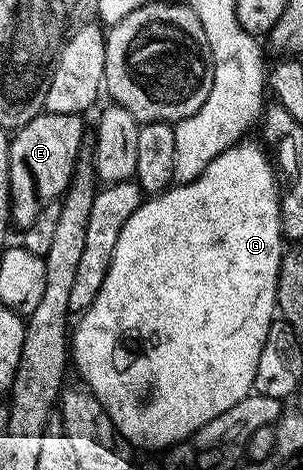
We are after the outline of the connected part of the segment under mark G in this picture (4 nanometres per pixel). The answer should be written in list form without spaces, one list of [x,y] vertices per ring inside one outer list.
[[[246,138],[224,150],[224,154],[217,156],[192,182],[171,186],[153,198],[143,199],[132,218],[124,222],[124,230],[120,230],[120,238],[116,238],[116,250],[108,266],[104,286],[100,286],[96,302],[92,302],[92,306],[88,306],[88,310],[77,317],[78,325],[77,320],[73,325],[72,368],[73,371],[74,368],[78,371],[79,378],[83,380],[79,381],[104,406],[118,433],[135,449],[169,450],[181,440],[189,438],[196,430],[200,430],[200,426],[212,422],[212,418],[224,414],[224,410],[232,410],[236,402],[251,395],[258,373],[260,350],[264,350],[264,338],[268,338],[268,330],[276,319],[278,275],[284,255],[281,209],[278,177],[271,157],[261,143],[253,144],[250,138]]]

